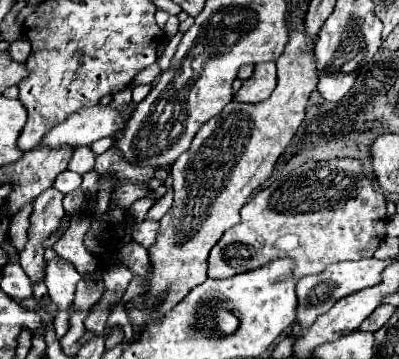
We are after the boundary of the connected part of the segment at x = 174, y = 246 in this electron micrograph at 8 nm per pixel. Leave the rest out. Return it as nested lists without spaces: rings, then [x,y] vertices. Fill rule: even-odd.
[[[302,22],[292,26],[290,40],[276,66],[278,84],[266,102],[240,104],[232,100],[232,112],[222,112],[218,118],[206,122],[192,140],[190,150],[172,164],[174,204],[160,220],[156,244],[148,250],[152,260],[148,278],[152,288],[146,296],[162,296],[164,302],[154,310],[130,310],[128,318],[132,326],[144,328],[206,280],[206,260],[212,246],[240,220],[240,208],[248,202],[250,194],[270,178],[278,156],[286,150],[302,124],[308,96],[318,84],[314,44],[310,44]]]

